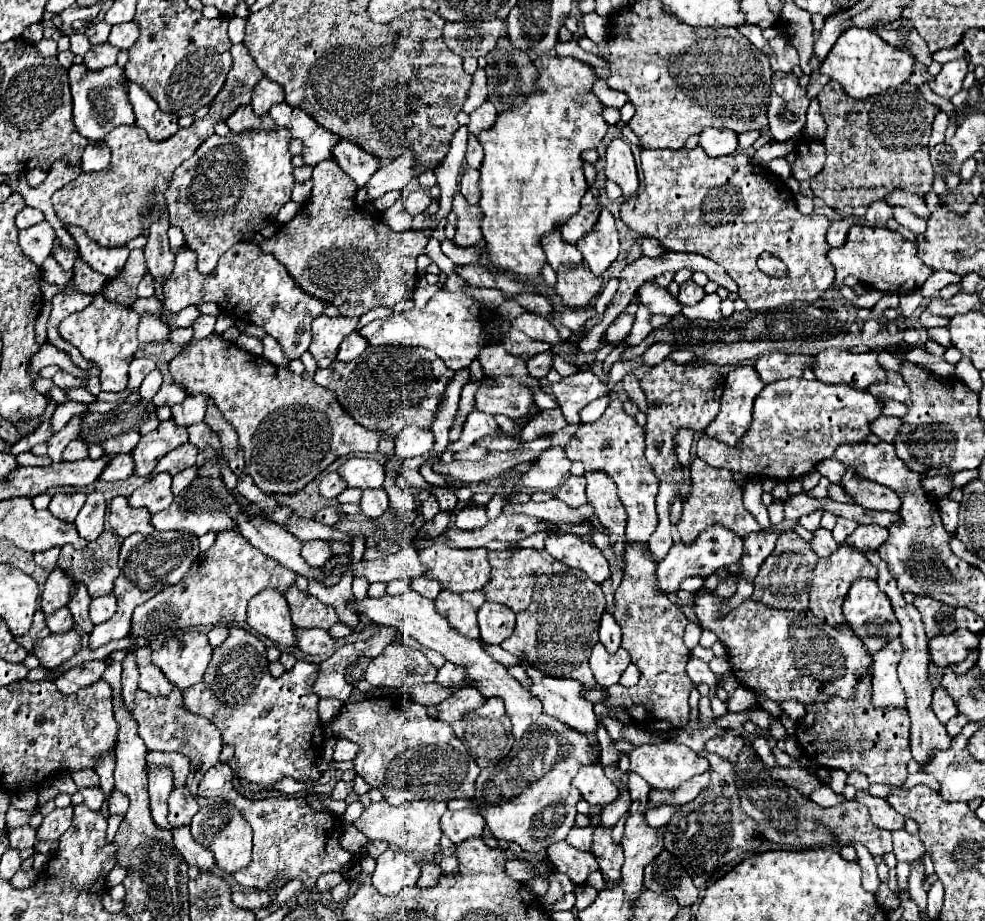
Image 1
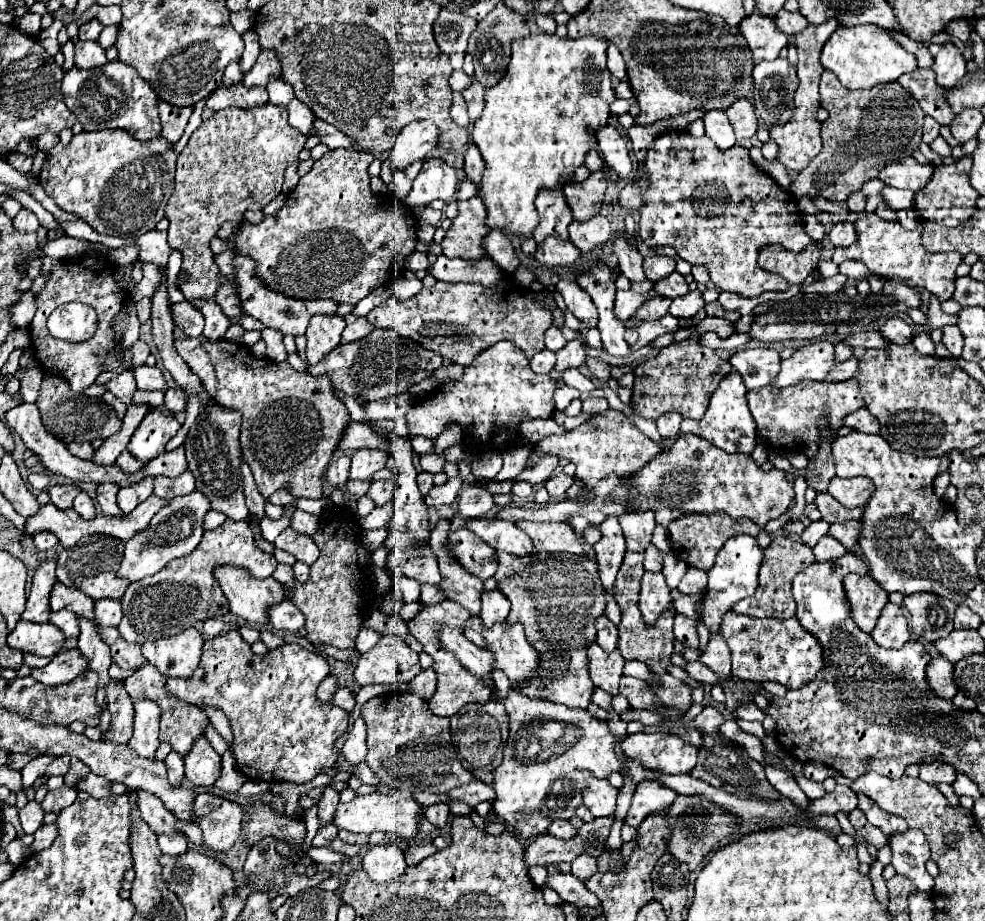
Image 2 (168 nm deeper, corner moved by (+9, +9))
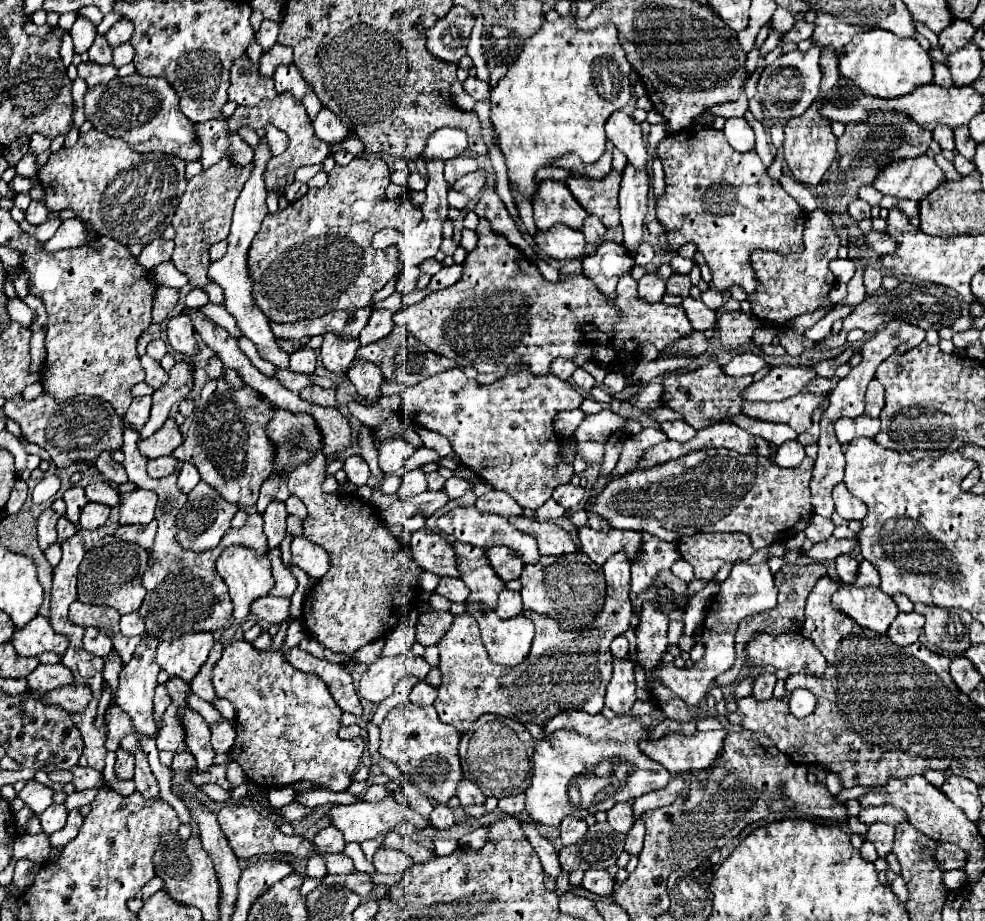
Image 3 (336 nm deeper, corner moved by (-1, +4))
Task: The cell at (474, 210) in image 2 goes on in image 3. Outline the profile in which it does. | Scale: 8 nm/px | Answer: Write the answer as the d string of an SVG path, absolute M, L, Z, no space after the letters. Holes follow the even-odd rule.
M484 218L478 220L476 228L478 244L474 252L468 252L463 263L462 278L458 284L438 290L430 296L426 296L422 302L404 308L394 314L396 326L406 326L414 338L430 346L436 354L446 356L454 360L460 366L472 366L482 374L506 374L512 372L512 366L516 362L524 362L530 366L536 374L548 374L550 362L558 356L572 358L578 350L580 342L592 344L592 354L596 360L604 364L618 364L626 358L634 358L638 354L638 346L648 340L658 350L662 350L666 344L678 340L680 336L686 336L692 332L690 322L686 320L686 314L682 308L666 306L664 302L658 304L646 304L638 300L638 282L626 272L622 280L618 282L618 292L614 300L606 300L598 288L594 288L594 282L586 280L582 274L574 274L566 280L560 280L556 284L542 278L536 266L528 262L528 258L510 244L506 236L496 234L490 228L490 222Z

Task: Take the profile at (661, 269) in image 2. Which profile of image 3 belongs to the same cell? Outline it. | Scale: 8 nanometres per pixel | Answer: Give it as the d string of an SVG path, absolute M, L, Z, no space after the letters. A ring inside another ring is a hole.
M674 254L672 260L670 260L670 268L672 268L674 274L688 274L692 270L692 266L694 266L694 260L682 258L678 254Z

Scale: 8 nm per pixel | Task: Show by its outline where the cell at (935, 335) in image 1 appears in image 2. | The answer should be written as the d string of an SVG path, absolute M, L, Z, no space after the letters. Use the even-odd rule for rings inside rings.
M946 325L942 330L942 343L944 343L952 355L959 357L964 345L964 338L961 331L956 325Z

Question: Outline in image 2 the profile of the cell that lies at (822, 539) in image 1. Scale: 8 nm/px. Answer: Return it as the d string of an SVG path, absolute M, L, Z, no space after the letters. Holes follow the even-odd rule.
M824 535L818 545L814 547L814 555L816 561L832 561L832 559L840 559L846 553L846 549L842 547L842 543L838 543L836 539Z

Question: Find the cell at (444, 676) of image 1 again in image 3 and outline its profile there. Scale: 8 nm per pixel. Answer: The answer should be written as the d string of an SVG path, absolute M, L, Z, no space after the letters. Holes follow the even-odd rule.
M418 682L412 688L412 692L410 692L410 700L414 704L418 704L418 706L430 706L430 704L434 704L436 696L438 696L438 688L434 688L434 686L426 684L426 682Z

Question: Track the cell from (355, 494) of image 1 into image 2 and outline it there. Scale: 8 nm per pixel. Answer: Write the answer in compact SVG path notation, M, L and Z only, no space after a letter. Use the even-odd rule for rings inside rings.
M348 481L348 485L344 487L348 495L354 495L354 497L362 497L368 493L368 487L370 487L372 481Z

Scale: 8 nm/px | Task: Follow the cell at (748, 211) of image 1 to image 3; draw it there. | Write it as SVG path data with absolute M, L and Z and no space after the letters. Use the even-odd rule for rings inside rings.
M690 126L682 132L668 134L658 144L658 156L662 158L666 172L666 194L658 200L658 222L666 230L666 244L674 250L688 242L696 244L698 254L712 270L712 286L716 286L720 292L728 292L732 286L740 286L746 294L752 294L758 288L758 280L750 264L750 254L758 248L778 254L802 252L806 212L778 184L778 180L772 180L766 174L766 166L754 150L740 154L732 150L722 130Z

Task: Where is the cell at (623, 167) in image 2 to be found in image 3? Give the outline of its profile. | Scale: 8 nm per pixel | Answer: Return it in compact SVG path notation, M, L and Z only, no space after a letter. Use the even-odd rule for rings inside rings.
M614 112L606 122L608 140L628 158L628 162L642 170L646 166L646 144L640 130L640 124L632 120L626 112Z

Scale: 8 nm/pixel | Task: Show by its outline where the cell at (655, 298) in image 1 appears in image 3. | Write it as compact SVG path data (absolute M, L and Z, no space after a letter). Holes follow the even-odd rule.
M630 164L622 172L622 184L620 184L620 224L624 230L622 246L630 254L630 258L636 258L636 250L642 244L642 232L644 232L644 220L648 212L648 174L646 170L638 172L636 168L630 168Z

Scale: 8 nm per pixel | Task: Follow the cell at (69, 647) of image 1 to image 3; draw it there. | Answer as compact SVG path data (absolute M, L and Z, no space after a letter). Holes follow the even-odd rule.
M40 614L34 620L30 620L26 628L14 632L12 644L18 656L40 656L42 652L56 652L62 656L68 648L66 636L56 634L50 628L50 622Z

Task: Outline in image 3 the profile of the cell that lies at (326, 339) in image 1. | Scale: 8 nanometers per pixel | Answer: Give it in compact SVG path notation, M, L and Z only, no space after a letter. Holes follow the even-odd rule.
M332 332L324 334L324 342L320 348L320 358L322 358L324 368L334 374L344 374L350 368L358 348L360 348L358 338L346 340Z

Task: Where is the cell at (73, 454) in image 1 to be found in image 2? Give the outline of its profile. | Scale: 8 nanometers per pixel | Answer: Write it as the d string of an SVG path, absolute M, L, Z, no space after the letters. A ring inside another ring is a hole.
M70 443L68 449L76 457L86 459L86 461L92 461L92 455L94 455L94 447L92 445L88 445L88 443Z

